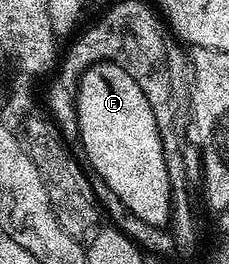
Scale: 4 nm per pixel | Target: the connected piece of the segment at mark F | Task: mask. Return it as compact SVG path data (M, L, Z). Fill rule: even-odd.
M100 61L80 77L76 87L76 131L78 145L79 148L84 148L86 161L88 156L87 164L98 171L98 175L102 175L106 183L110 183L110 191L114 191L114 195L118 195L118 199L126 203L129 211L138 215L142 223L167 226L172 215L172 188L166 175L166 159L158 123L146 95L142 95L142 87L138 87L129 73L113 61Z

